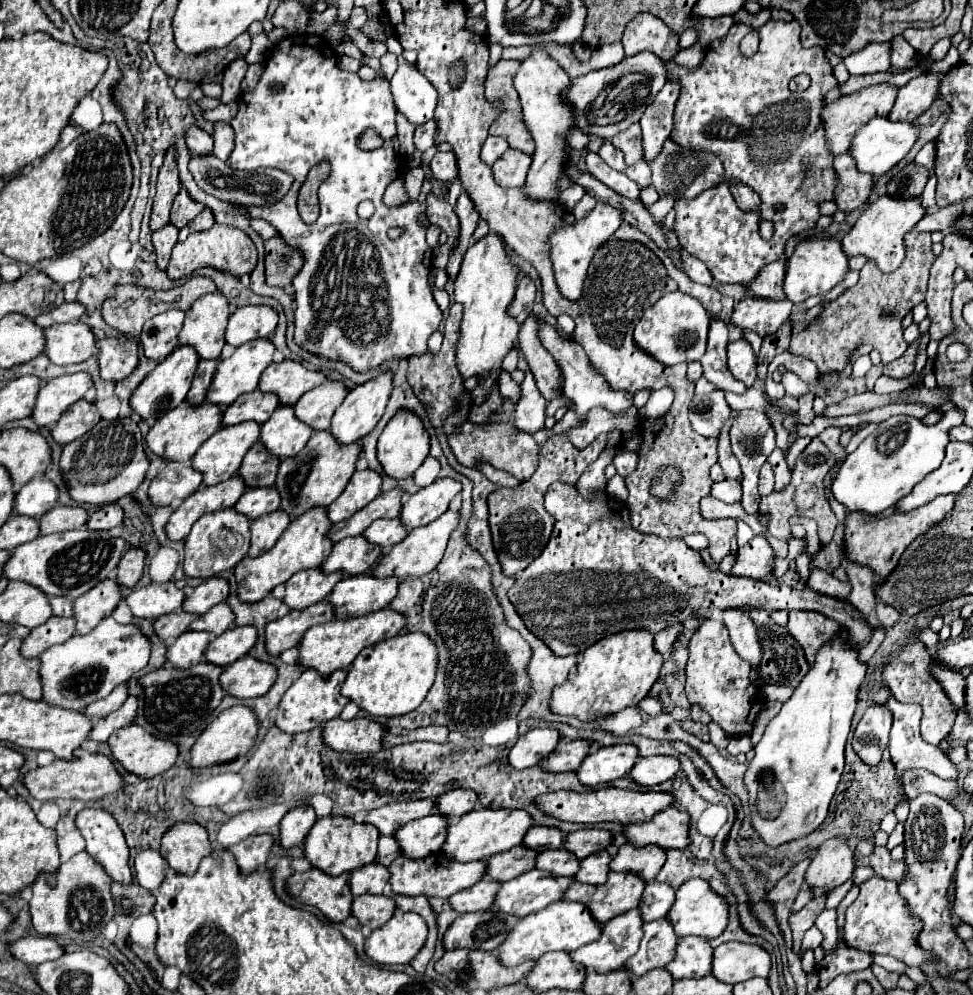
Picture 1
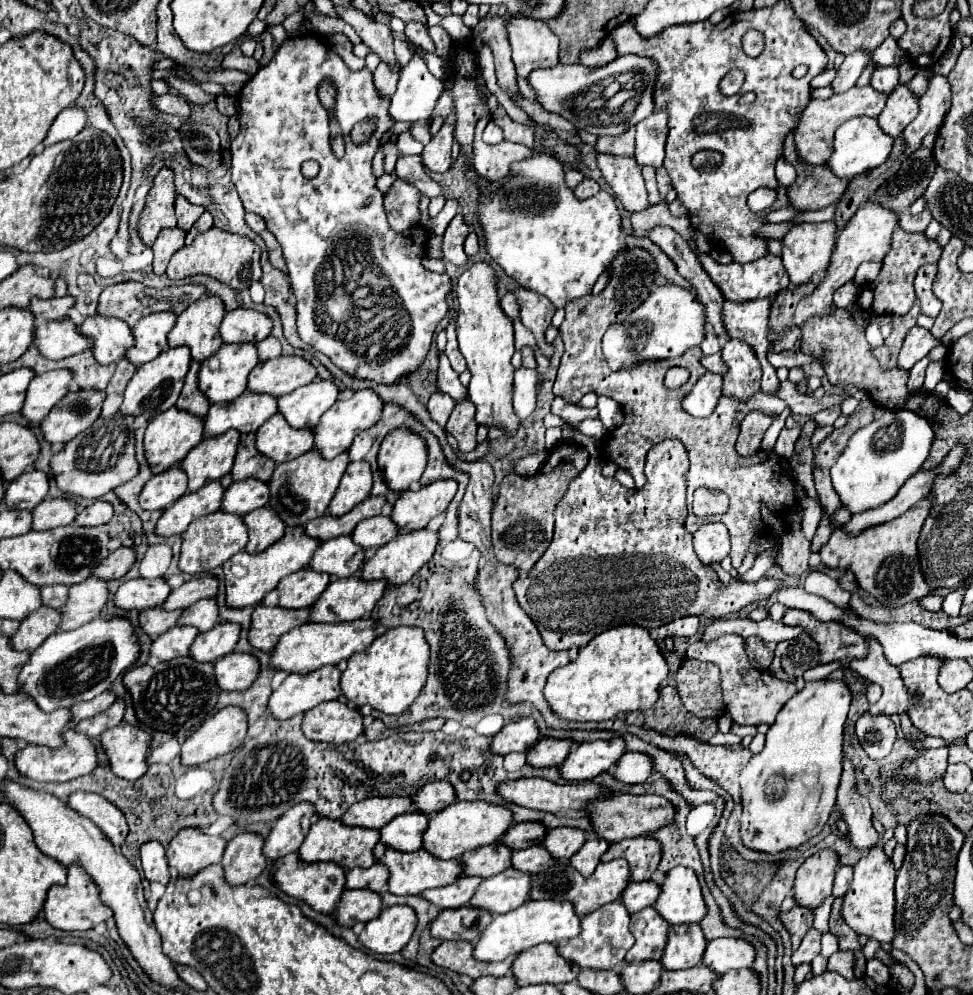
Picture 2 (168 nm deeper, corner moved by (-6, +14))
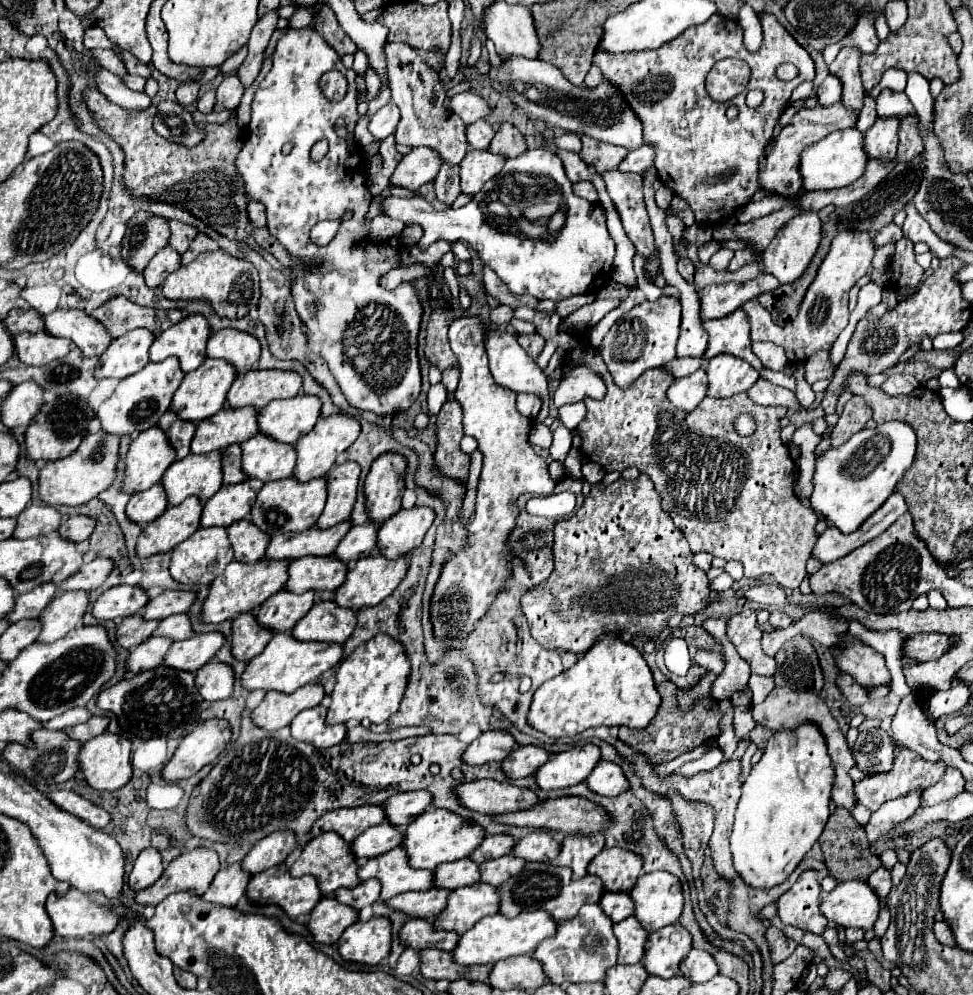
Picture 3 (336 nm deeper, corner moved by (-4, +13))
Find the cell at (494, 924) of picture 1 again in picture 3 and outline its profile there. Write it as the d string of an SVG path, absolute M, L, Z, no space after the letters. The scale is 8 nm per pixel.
M418 917L410 919L402 929L400 929L400 939L406 947L414 949L442 949L442 951L454 951L454 945L458 943L456 933L450 931L436 931L434 921L418 921Z

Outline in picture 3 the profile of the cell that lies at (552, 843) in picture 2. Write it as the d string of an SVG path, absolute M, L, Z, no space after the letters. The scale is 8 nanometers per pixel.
M536 831L530 833L528 837L520 839L512 851L512 855L522 857L526 861L542 861L542 863L550 863L554 859L554 855L558 855L558 849L562 843L556 841L548 831Z

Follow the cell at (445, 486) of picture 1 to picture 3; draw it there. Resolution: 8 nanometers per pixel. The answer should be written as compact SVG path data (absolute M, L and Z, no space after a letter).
M414 507L400 509L378 529L378 549L388 559L398 559L416 549L434 521L434 509Z

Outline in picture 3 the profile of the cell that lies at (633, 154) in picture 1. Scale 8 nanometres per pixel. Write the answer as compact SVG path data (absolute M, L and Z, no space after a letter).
M582 135L580 157L586 163L592 163L598 173L604 173L608 169L616 169L622 163L622 159L626 157L626 153L628 153L628 149L622 149L618 145L606 145L606 143L594 141L592 137Z

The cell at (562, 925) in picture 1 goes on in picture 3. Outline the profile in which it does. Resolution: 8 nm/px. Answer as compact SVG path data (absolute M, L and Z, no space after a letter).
M544 909L518 913L518 917L512 917L512 919L504 917L502 913L496 913L496 915L484 917L460 937L454 949L454 961L460 965L482 965L482 963L508 959L514 955L534 953L538 943L542 943L546 937L554 937L556 931L558 931L558 921L554 921L554 917L550 917L550 913L546 913Z

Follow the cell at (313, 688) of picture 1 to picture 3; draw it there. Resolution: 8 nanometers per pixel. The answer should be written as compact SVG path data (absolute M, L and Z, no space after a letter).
M308 683L294 693L266 693L264 701L254 709L252 719L266 731L276 731L286 725L306 707L316 707L324 699L320 683Z

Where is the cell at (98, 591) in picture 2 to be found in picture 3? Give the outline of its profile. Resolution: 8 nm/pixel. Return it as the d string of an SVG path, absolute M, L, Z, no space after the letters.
M64 591L56 595L54 601L40 615L44 627L38 641L52 643L54 639L62 639L70 629L78 625L78 619L84 617L86 609L88 609L86 591Z

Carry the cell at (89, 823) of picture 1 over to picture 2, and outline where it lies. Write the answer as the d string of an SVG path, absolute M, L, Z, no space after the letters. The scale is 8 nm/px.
M74 792L68 798L68 804L82 816L90 818L106 836L108 840L120 848L128 836L128 824L124 814L110 804L104 796L92 792Z

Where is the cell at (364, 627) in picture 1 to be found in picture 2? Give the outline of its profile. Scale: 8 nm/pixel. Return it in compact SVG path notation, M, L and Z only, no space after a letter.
M372 618L354 620L352 624L302 624L288 634L284 634L274 650L268 666L272 670L284 670L288 674L310 674L320 666L336 666L342 660L348 660L352 654L368 648L374 642L376 622Z

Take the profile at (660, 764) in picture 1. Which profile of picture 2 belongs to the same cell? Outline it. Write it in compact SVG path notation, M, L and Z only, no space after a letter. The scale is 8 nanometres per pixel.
M624 752L616 762L612 776L624 784L642 784L652 772L652 760L640 752Z

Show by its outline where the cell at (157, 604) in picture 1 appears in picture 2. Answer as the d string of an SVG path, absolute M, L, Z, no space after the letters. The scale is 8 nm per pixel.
M134 578L124 582L118 592L114 594L116 608L122 610L146 610L162 606L166 596L170 594L170 586L164 578L146 580L146 578Z

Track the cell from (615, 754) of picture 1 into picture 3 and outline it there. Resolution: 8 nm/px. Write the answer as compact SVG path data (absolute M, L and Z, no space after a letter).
M586 743L568 751L550 755L550 759L536 771L536 783L542 789L564 789L586 781L590 771L600 763L600 747Z

